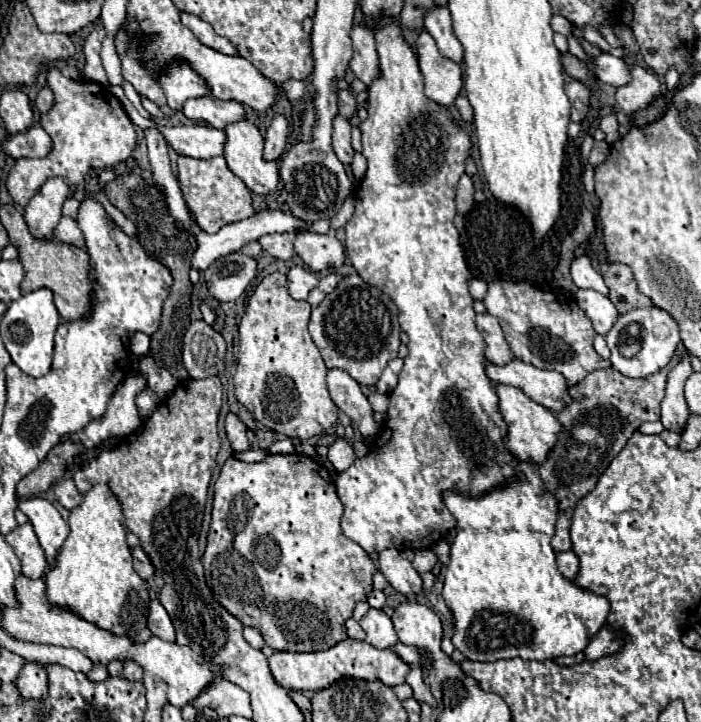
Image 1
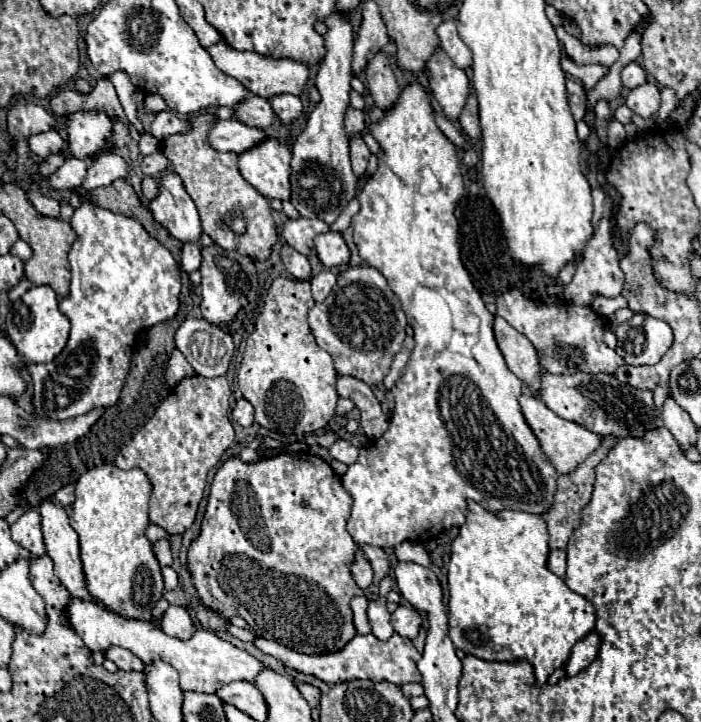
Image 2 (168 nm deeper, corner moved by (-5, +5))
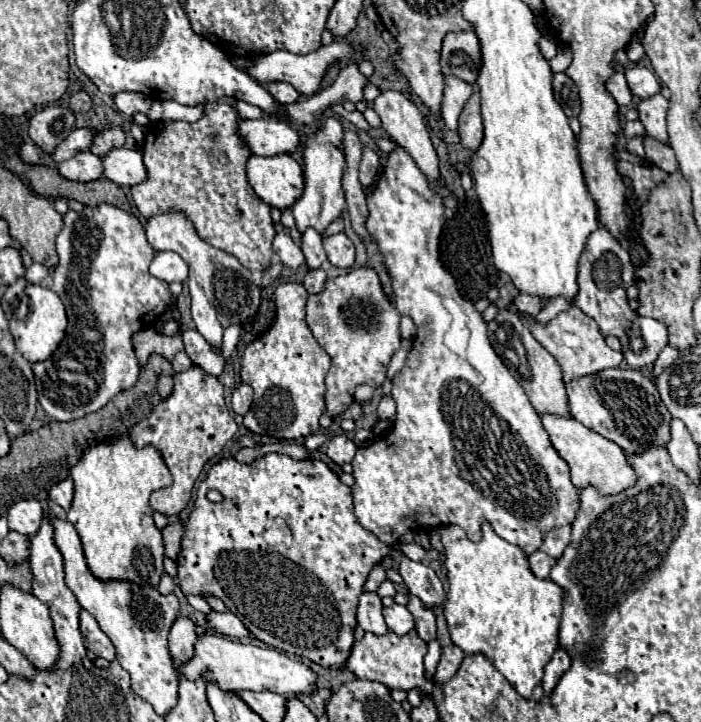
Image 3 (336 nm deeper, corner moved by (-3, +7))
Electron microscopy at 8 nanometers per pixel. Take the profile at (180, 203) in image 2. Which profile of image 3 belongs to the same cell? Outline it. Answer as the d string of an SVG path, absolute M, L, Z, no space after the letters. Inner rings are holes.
M163 213L157 217L151 217L147 221L147 241L155 251L171 249L183 257L183 261L189 267L191 277L189 293L191 293L191 317L195 323L195 329L205 337L205 341L213 347L213 351L221 351L223 331L229 325L241 323L245 317L253 315L259 307L261 295L259 287L255 285L251 271L245 269L233 255L211 247L199 235L195 233L193 223L183 213Z

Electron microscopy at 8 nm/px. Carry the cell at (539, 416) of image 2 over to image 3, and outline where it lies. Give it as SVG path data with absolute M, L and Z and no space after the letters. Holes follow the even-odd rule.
M541 415L543 427L551 437L553 447L557 453L567 461L571 469L571 481L577 489L583 487L595 487L599 495L615 495L623 489L631 487L637 481L637 475L633 467L627 463L627 457L619 445L605 439L603 435L587 429L583 423L575 419L565 419L557 415Z

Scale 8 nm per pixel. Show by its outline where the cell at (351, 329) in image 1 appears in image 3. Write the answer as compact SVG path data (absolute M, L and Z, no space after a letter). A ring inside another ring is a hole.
M371 267L351 269L349 273L333 279L333 281L327 281L325 291L321 291L317 295L309 295L309 299L307 299L307 325L313 331L321 349L325 349L325 353L333 361L331 369L325 377L325 385L327 385L325 415L335 419L347 407L351 407L355 403L355 399L353 399L355 385L365 383L365 385L371 385L371 387L381 387L381 383L385 381L385 369L387 369L393 353L401 345L399 319L401 319L401 315L397 313L395 305L389 303L387 295L383 293L379 275Z

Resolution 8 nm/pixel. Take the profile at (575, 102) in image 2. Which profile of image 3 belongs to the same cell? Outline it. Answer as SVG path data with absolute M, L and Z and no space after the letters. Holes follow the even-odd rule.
M555 73L553 75L553 93L561 109L565 111L567 117L577 117L579 115L579 95L575 83L565 75L565 73Z

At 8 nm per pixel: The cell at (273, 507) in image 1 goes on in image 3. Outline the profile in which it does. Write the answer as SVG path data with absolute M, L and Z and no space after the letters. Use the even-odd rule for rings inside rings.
M269 453L265 457L259 457L257 461L245 465L239 463L235 459L223 459L221 463L213 465L207 473L207 477L201 481L199 489L197 489L197 499L193 505L193 511L187 519L187 531L181 543L181 553L177 557L177 565L179 565L179 585L183 589L185 595L201 595L201 593L213 593L215 597L219 597L227 609L237 615L241 619L241 623L263 643L279 649L279 651L287 651L299 657L305 657L309 661L319 663L321 667L327 669L337 669L341 671L345 667L345 661L351 655L351 647L353 647L353 629L357 625L355 621L355 611L357 611L357 597L363 593L365 581L369 577L369 571L381 563L381 559L385 555L389 555L391 549L389 545L381 543L371 531L365 531L361 527L361 523L357 523L357 517L353 513L353 495L351 489L319 459L305 459L305 461L295 461L287 455L279 455L279 453ZM209 489L217 489L223 497L221 503L211 503L207 499L207 491Z

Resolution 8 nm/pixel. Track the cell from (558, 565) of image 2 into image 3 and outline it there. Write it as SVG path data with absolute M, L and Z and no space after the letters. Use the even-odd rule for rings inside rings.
M541 551L531 553L531 555L527 557L527 561L529 561L529 569L531 569L533 575L539 577L539 579L545 579L545 577L549 575L551 567L555 565L555 559L551 559L549 555L545 555L545 553L541 553Z

